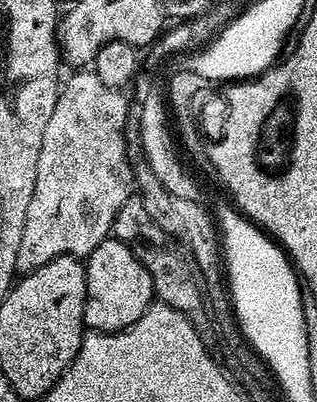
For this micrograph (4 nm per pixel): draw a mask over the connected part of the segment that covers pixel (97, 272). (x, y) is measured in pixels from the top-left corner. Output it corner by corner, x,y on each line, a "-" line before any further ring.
106,239
89,253
84,270
86,271
84,323
89,330
97,333
126,331
145,313
149,305
153,304
154,282
130,246
119,239

